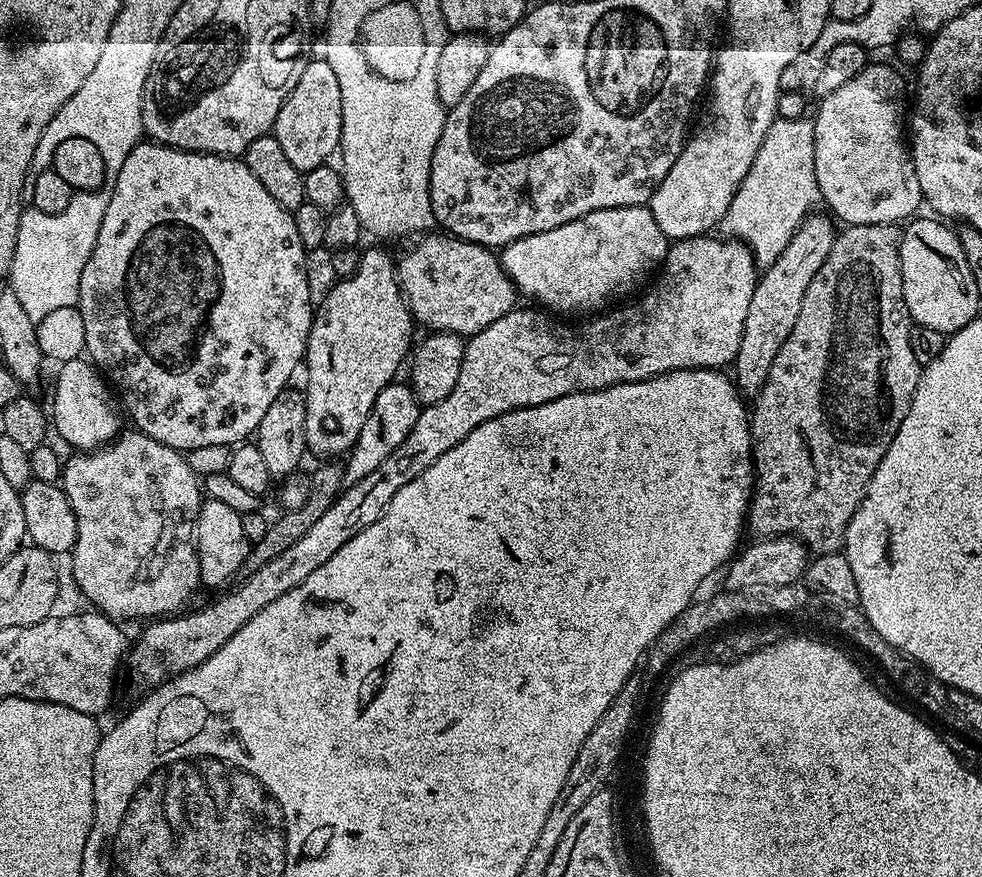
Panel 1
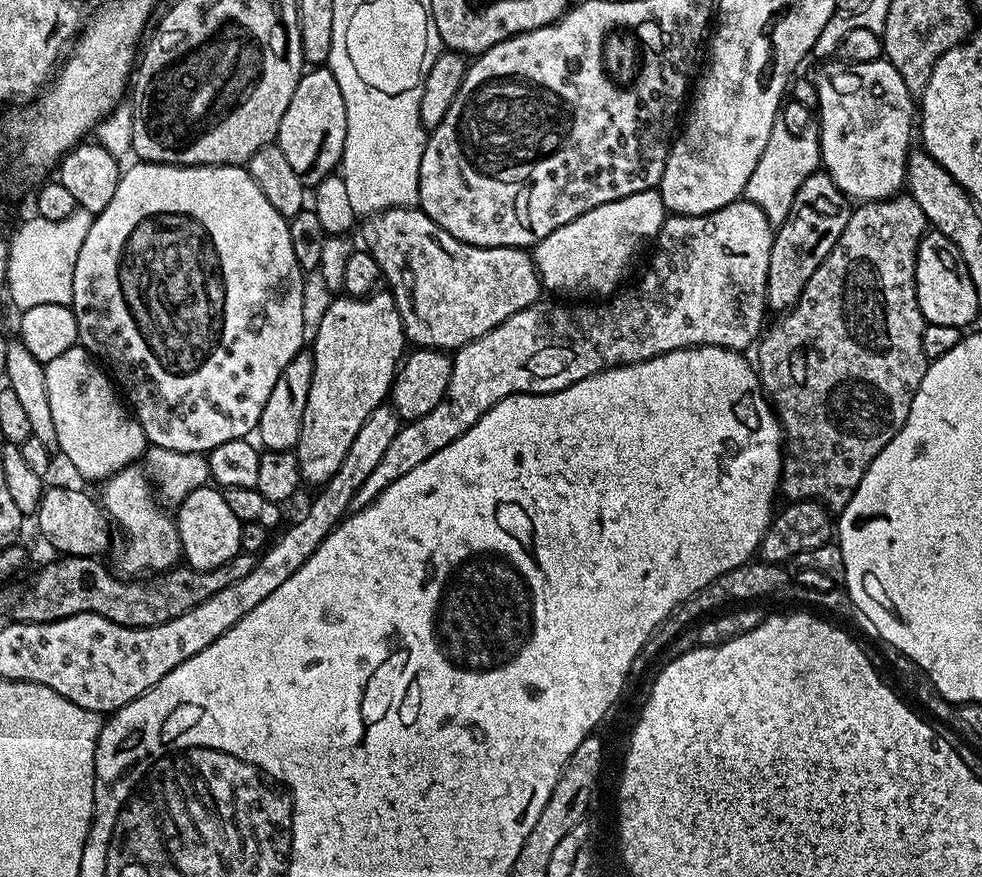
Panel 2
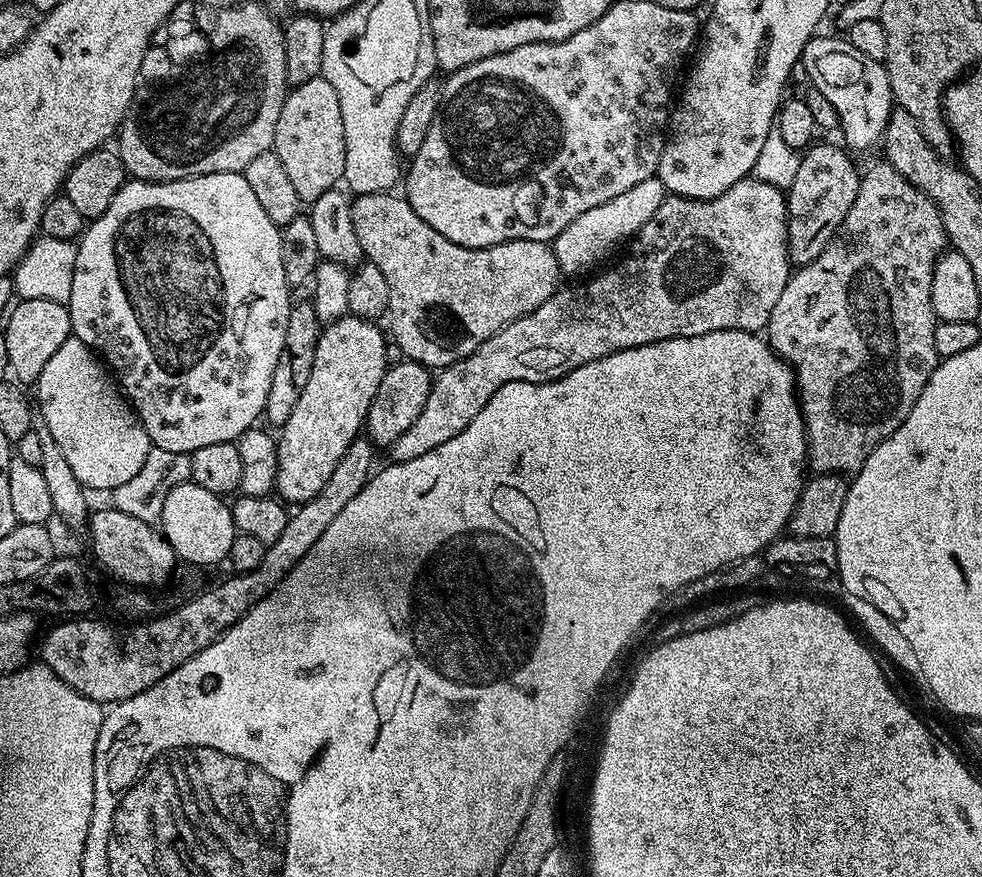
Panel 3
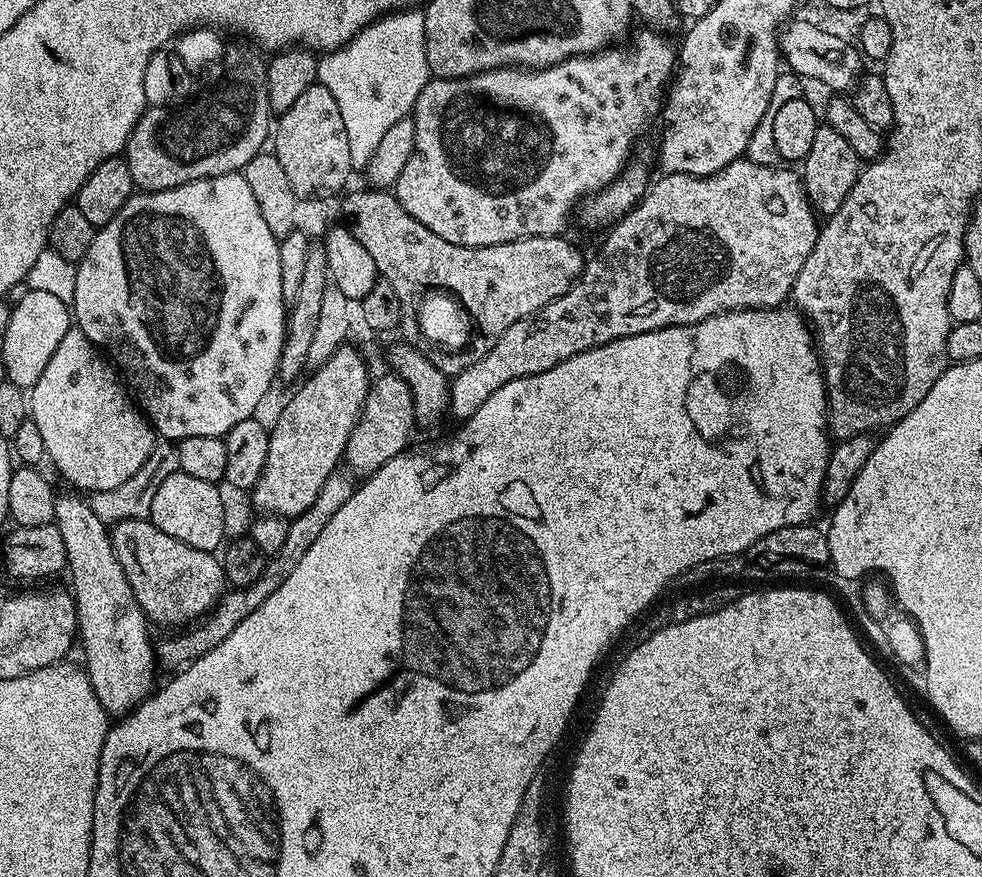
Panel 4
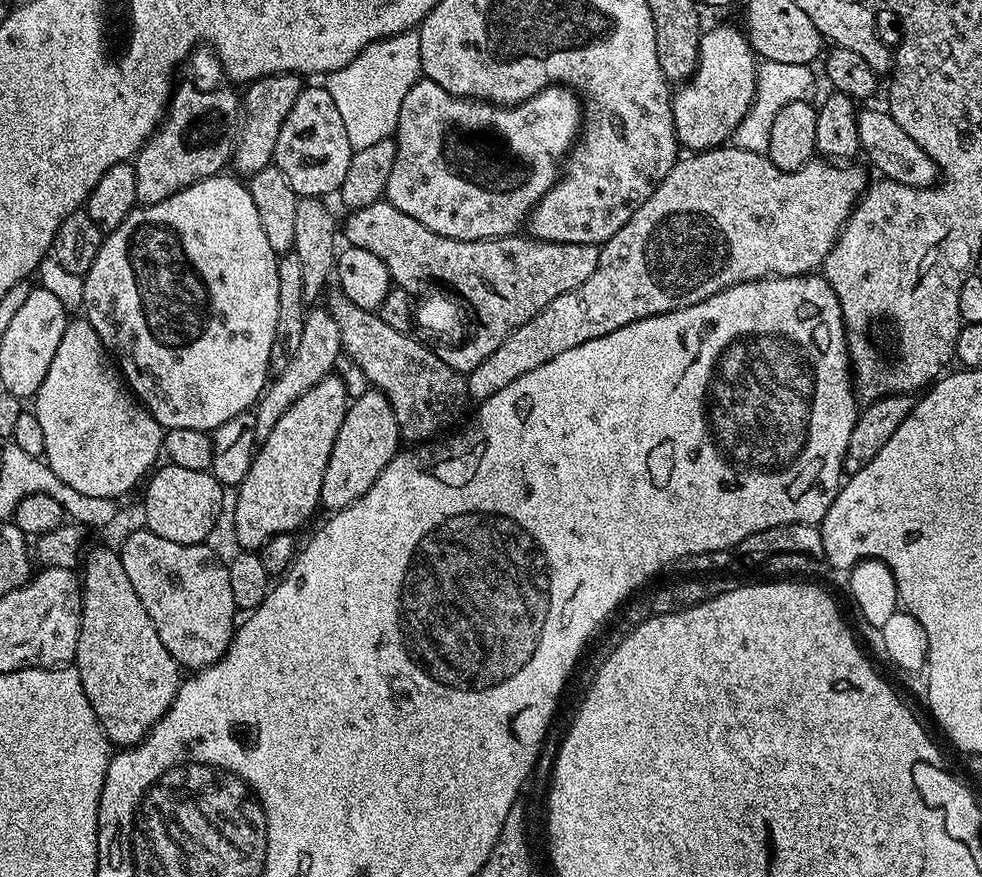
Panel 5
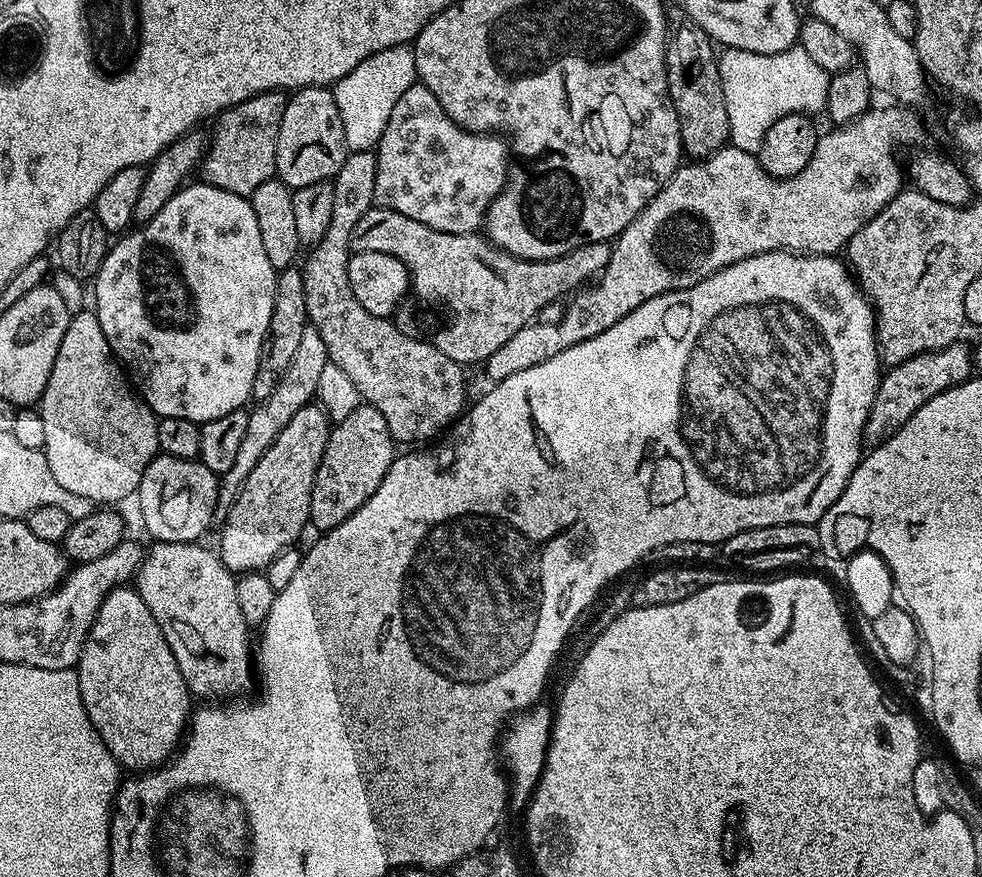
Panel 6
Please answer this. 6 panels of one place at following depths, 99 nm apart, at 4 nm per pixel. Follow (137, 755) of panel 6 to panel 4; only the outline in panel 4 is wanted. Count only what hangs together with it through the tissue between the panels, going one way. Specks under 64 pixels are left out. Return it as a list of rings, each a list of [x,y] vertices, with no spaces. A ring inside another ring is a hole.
[[[64,494],[57,495],[56,505],[54,506],[54,523],[58,534],[62,534],[62,546],[66,546],[66,572],[67,575],[72,575],[72,585],[70,591],[72,599],[76,601],[76,622],[78,625],[78,636],[82,641],[84,640],[84,661],[83,667],[86,669],[88,677],[90,678],[90,686],[94,686],[94,694],[98,698],[98,702],[102,702],[104,711],[108,713],[109,717],[119,718],[127,716],[137,704],[148,699],[153,695],[154,689],[157,687],[156,672],[158,673],[158,652],[154,647],[154,640],[148,637],[148,628],[150,629],[150,621],[144,615],[142,606],[138,602],[138,598],[134,594],[134,590],[130,586],[130,582],[126,578],[126,570],[122,570],[122,562],[118,562],[118,558],[114,554],[114,546],[112,545],[112,533],[109,525],[102,522],[102,518],[98,518],[98,514],[94,514],[94,510],[90,510],[87,499],[80,494],[72,494],[76,496],[64,496]]]

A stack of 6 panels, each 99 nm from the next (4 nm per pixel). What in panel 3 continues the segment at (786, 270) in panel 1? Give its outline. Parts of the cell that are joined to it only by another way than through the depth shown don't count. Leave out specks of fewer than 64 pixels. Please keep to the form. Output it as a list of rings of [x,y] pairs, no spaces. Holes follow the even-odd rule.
[[[813,143],[801,155],[798,174],[786,189],[788,258],[793,265],[803,266],[818,258],[818,254],[822,254],[831,242],[838,226],[842,226],[846,214],[850,214],[850,206],[854,206],[861,173],[856,172],[851,158],[847,156],[849,153],[837,144]]]

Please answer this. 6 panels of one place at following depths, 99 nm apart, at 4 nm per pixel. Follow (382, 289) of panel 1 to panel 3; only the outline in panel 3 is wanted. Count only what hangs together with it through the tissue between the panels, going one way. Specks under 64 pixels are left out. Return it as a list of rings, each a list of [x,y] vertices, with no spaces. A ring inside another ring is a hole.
[[[351,314],[343,316],[341,320],[333,320],[321,331],[320,341],[314,354],[314,370],[310,370],[310,382],[306,382],[302,395],[298,397],[294,414],[286,418],[286,422],[278,432],[275,491],[281,501],[299,506],[314,498],[314,494],[318,494],[318,490],[326,486],[330,474],[334,474],[350,442],[354,442],[357,436],[361,435],[368,418],[368,411],[374,402],[374,394],[378,394],[384,372],[390,366],[387,343],[389,344],[389,341],[386,339],[385,329],[379,323],[363,320],[361,316]]]

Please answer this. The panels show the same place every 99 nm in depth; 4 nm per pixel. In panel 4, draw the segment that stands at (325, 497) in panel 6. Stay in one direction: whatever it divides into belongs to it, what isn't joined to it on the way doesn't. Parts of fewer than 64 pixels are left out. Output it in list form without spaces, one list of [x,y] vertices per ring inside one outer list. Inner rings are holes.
[[[387,374],[371,381],[368,396],[360,411],[360,417],[352,427],[350,438],[346,442],[342,460],[357,477],[367,478],[376,473],[390,458],[405,451],[409,447],[408,439],[412,436],[412,428],[417,427],[414,414],[414,398],[410,394],[410,386],[401,376]]]

